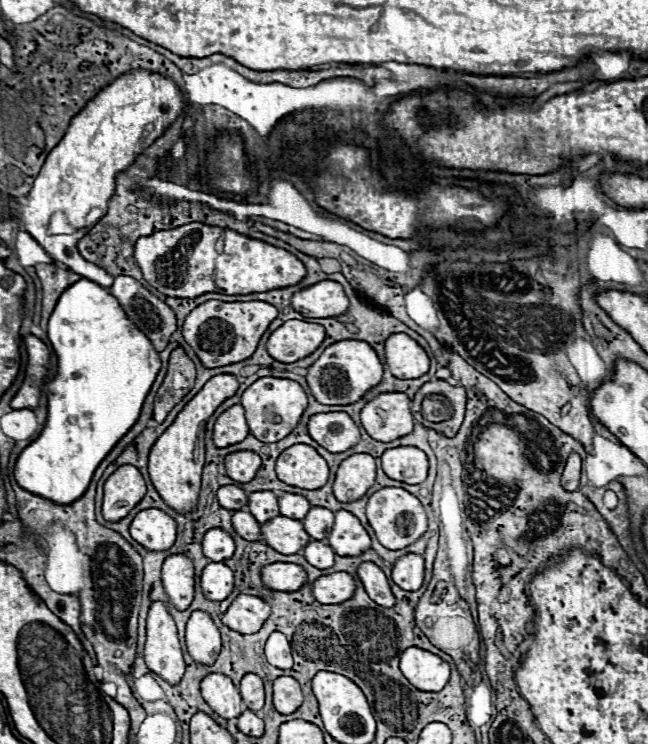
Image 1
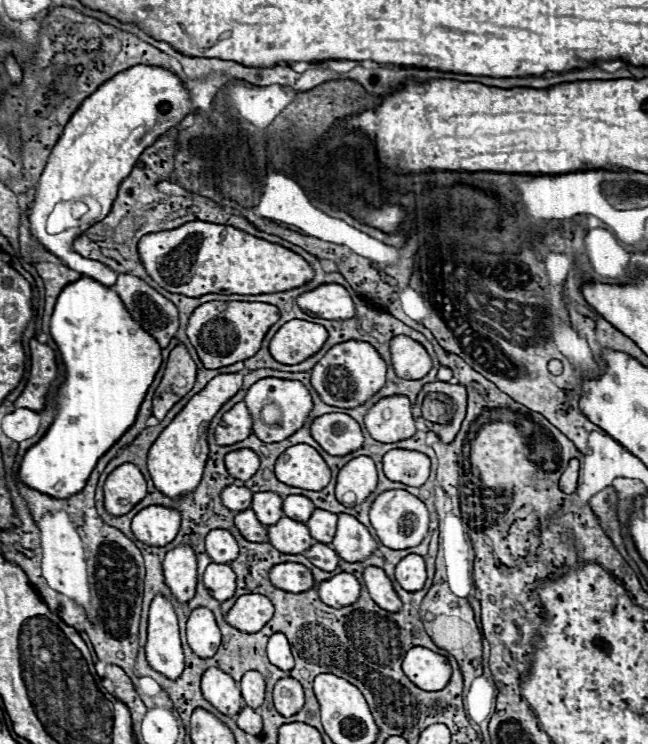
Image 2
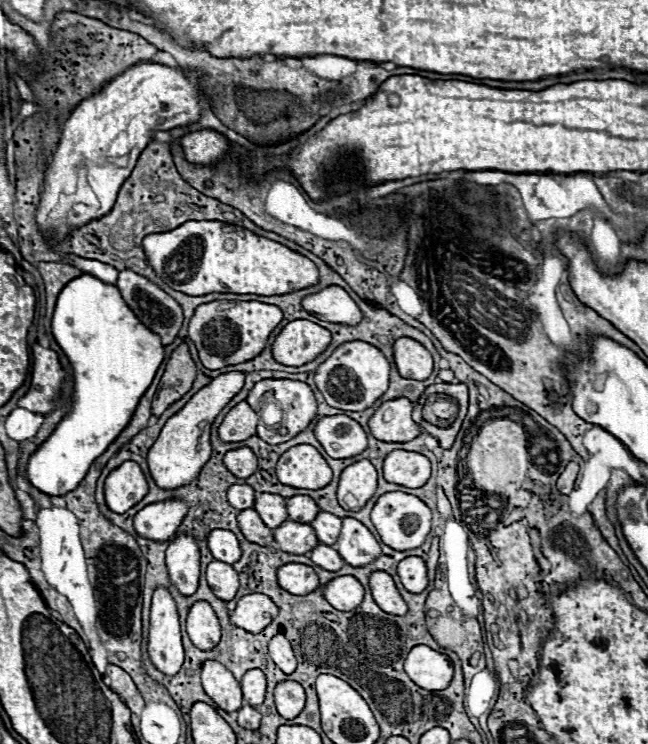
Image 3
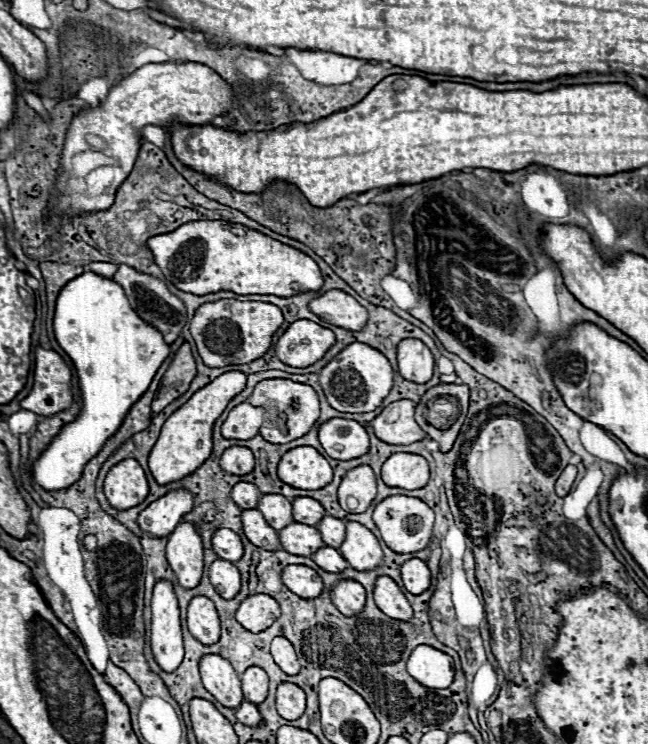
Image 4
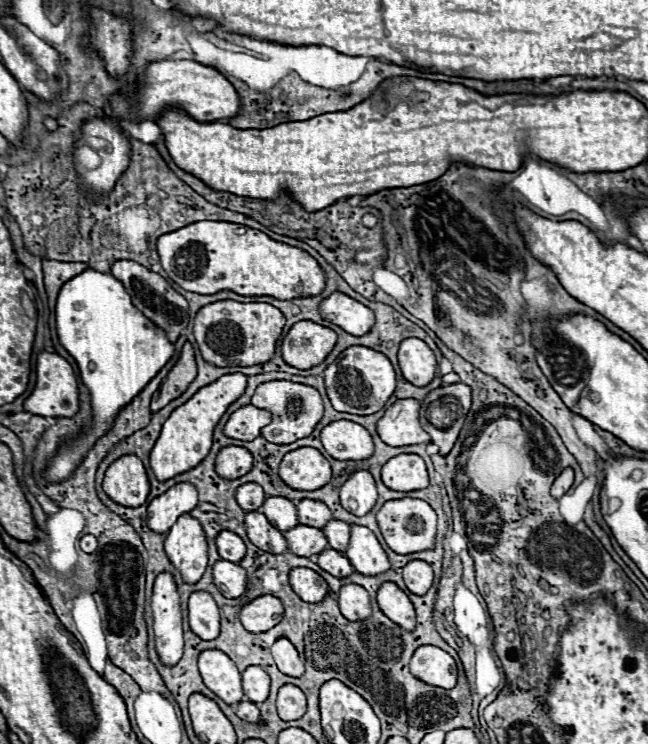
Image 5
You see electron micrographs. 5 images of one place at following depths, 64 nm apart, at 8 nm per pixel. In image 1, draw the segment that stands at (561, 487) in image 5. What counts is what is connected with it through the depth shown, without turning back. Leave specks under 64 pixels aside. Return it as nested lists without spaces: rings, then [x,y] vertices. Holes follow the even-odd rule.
[[[572,452],[568,456],[568,462],[566,462],[566,468],[564,468],[564,474],[562,474],[562,486],[566,490],[578,490],[580,486],[580,466],[582,466],[582,458]]]

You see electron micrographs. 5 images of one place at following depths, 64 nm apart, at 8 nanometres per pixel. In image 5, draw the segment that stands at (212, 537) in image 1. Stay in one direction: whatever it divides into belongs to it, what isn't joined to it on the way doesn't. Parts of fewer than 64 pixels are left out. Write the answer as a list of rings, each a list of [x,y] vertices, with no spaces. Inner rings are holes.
[[[222,530],[216,536],[216,546],[218,546],[218,554],[224,560],[236,560],[240,562],[246,554],[246,546],[242,542],[242,538],[230,530]]]

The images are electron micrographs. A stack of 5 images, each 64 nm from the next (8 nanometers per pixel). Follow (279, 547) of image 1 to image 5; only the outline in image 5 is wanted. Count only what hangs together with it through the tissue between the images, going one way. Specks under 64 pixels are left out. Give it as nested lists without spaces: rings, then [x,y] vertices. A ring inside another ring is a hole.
[[[298,524],[296,528],[286,530],[284,538],[286,538],[288,550],[296,556],[310,558],[310,556],[320,554],[322,550],[328,548],[328,540],[324,538],[322,530],[312,528],[312,526],[304,526],[304,524]]]

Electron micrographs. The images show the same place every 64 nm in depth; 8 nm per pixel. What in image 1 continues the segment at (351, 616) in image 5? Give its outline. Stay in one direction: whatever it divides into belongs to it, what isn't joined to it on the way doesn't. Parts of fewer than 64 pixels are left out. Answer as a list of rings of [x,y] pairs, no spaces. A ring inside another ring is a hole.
[[[346,572],[320,576],[312,582],[312,596],[322,604],[340,604],[354,594],[354,578]]]

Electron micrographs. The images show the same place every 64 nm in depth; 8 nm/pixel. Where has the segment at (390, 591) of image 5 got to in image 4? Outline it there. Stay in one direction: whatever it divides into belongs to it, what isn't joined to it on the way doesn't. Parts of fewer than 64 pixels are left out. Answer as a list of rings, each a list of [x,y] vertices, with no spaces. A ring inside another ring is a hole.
[[[378,576],[374,582],[374,600],[376,606],[390,618],[408,622],[412,618],[412,608],[396,582],[390,576]]]

